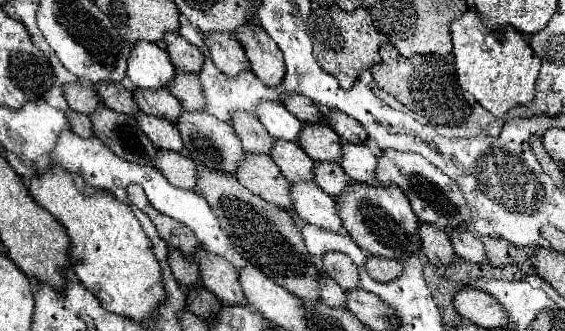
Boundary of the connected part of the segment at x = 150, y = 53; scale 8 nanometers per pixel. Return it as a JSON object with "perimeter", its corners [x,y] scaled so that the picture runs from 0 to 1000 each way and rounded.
{"perimeter":[[[244,124],[227,172],[227,239],[241,269],[290,269],[308,239],[312,202],[280,130]]]}

